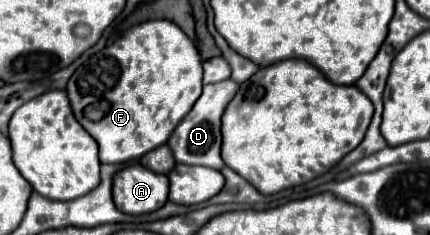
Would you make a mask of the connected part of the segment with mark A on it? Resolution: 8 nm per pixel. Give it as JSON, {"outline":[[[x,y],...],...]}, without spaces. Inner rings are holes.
{"outline":[[[128,165],[114,175],[112,195],[122,213],[152,213],[168,201],[168,177],[142,165]]]}

